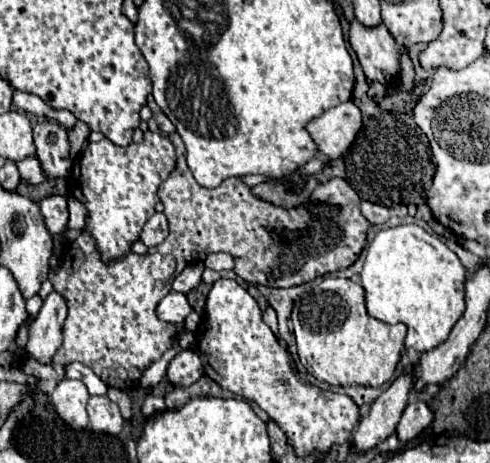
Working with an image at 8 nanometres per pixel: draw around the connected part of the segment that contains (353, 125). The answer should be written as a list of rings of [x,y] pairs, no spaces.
[[[354,102],[338,104],[326,110],[322,116],[308,122],[306,130],[318,144],[318,150],[328,158],[340,158],[354,142],[358,130],[362,128],[362,114]]]

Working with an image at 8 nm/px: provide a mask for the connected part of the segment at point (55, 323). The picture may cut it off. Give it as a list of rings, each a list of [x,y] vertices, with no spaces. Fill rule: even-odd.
[[[52,292],[44,304],[40,314],[32,324],[28,324],[28,344],[26,352],[32,354],[38,362],[50,364],[54,352],[62,345],[62,327],[66,320],[66,302],[58,292]]]

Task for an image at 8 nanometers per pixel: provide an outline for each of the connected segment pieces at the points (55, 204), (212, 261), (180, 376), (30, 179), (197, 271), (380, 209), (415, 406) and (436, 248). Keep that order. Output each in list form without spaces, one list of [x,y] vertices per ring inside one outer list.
[[[48,196],[40,204],[40,214],[50,234],[60,234],[68,222],[68,206],[64,196]]]
[[[228,252],[210,254],[206,258],[206,268],[212,268],[212,270],[232,270],[234,268],[234,258]]]
[[[182,350],[178,352],[168,368],[166,368],[166,380],[176,388],[186,388],[202,378],[202,362],[194,350]]]
[[[36,158],[20,160],[20,162],[16,162],[16,166],[18,166],[22,182],[26,182],[26,184],[40,184],[40,182],[46,180],[46,176],[44,176],[44,172],[40,168],[40,162]]]
[[[204,262],[188,264],[188,266],[174,278],[174,282],[172,282],[172,290],[182,292],[182,294],[188,294],[194,286],[198,286],[200,276],[202,276],[202,270],[204,270]]]
[[[362,202],[362,214],[366,216],[366,220],[370,224],[384,224],[390,218],[390,210],[386,206],[380,204],[372,204],[372,202]]]
[[[412,400],[406,404],[402,418],[396,426],[396,436],[400,442],[408,442],[416,438],[424,428],[428,428],[434,420],[434,412],[422,400]]]
[[[404,224],[388,230],[380,230],[368,248],[368,256],[362,270],[362,288],[366,290],[366,308],[372,318],[378,318],[386,324],[402,322],[408,328],[404,346],[408,352],[422,354],[440,346],[456,320],[462,316],[464,304],[464,280],[466,268],[460,258],[436,236],[428,234],[416,224]]]

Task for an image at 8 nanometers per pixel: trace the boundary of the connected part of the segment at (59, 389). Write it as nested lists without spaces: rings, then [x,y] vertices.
[[[62,380],[54,388],[50,402],[52,402],[54,410],[58,412],[58,416],[72,428],[86,428],[88,426],[88,414],[86,414],[88,390],[84,388],[84,382]]]

